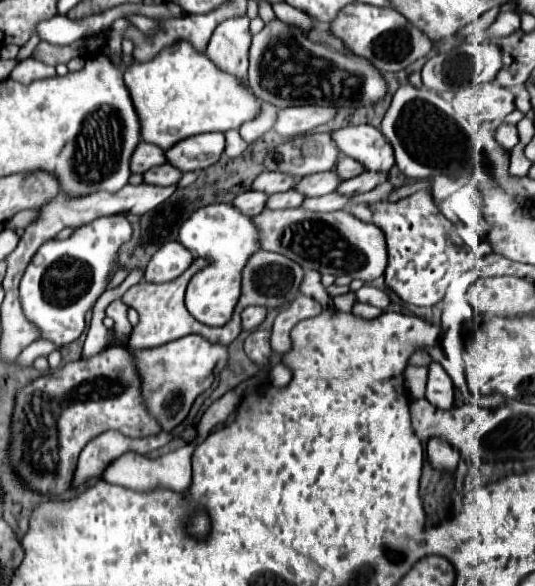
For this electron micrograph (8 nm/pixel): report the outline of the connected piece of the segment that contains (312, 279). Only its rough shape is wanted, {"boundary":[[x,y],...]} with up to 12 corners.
{"boundary":[[315,270],[305,274],[301,292],[315,298],[323,308],[331,304],[331,296],[321,284]]}

